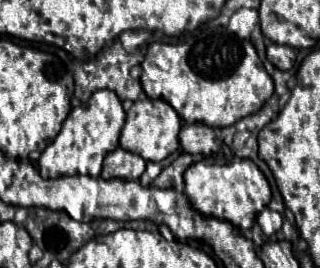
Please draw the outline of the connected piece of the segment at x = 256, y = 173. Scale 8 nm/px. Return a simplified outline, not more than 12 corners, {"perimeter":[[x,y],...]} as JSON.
{"perimeter":[[251,160],[185,170],[201,216],[253,226],[271,200]]}

